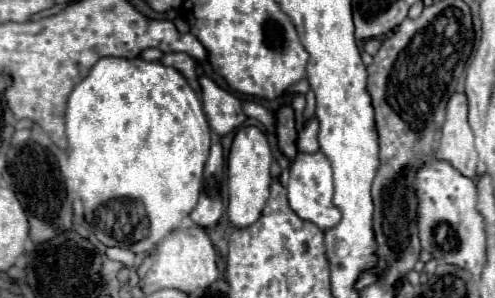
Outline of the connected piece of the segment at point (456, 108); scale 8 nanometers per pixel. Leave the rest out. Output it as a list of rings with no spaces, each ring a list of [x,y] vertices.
[[[453,94],[447,102],[447,116],[441,128],[441,140],[435,158],[451,162],[451,166],[455,166],[455,170],[467,178],[477,176],[477,152],[473,146],[471,128],[467,124],[465,94]]]

